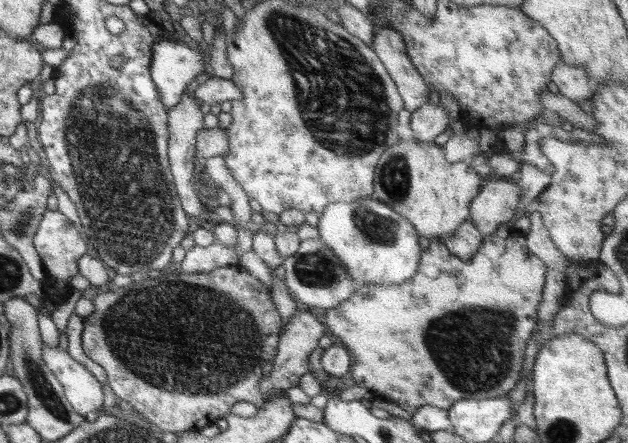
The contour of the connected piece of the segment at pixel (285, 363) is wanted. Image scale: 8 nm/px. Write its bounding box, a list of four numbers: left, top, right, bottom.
[258,310,325,394]

